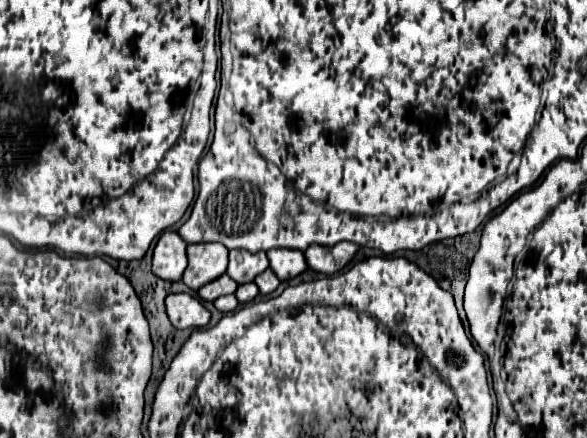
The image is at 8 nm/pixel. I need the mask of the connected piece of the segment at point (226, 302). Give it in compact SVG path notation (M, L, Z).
M229 294L229 296L223 296L223 298L217 298L213 304L215 304L215 308L217 308L219 312L225 312L225 314L237 310L237 306L239 306L235 294Z

